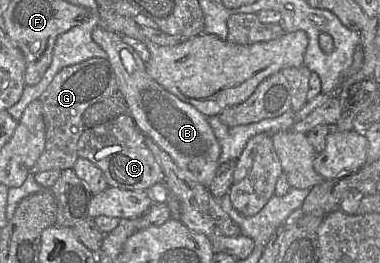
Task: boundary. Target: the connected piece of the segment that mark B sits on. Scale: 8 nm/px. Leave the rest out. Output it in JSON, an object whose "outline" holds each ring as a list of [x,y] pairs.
{"outline":[[[96,26],[92,39],[106,52],[118,81],[119,93],[126,101],[135,125],[164,150],[178,167],[208,188],[220,164],[220,145],[207,117],[152,79],[147,73],[146,63],[122,40],[120,34]]]}

